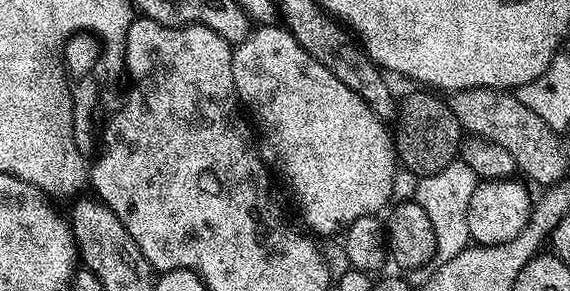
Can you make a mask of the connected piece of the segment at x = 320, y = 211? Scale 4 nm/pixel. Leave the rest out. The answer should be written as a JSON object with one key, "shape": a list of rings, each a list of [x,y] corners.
{"shape":[[[257,25],[249,34],[248,39],[239,43],[233,49],[232,67],[234,68],[234,88],[236,89],[237,99],[247,109],[248,106],[252,109],[252,114],[256,117],[257,124],[260,125],[260,134],[258,130],[260,157],[264,159],[265,166],[271,168],[275,173],[277,170],[288,181],[288,186],[292,189],[292,194],[296,197],[301,212],[304,213],[305,224],[303,223],[303,225],[305,227],[313,226],[313,228],[308,228],[313,231],[321,230],[324,234],[332,234],[335,230],[340,232],[351,225],[352,222],[358,220],[359,217],[379,215],[392,202],[391,185],[394,184],[394,176],[398,169],[398,155],[393,135],[390,133],[389,127],[388,130],[384,127],[387,126],[385,119],[377,116],[368,107],[366,100],[362,100],[362,96],[358,96],[358,92],[350,92],[350,88],[346,88],[346,84],[342,84],[342,80],[338,80],[338,76],[334,76],[334,72],[330,72],[330,68],[322,68],[322,64],[318,64],[318,60],[314,60],[314,56],[310,56],[310,52],[306,52],[306,48],[302,48],[302,44],[298,44],[298,40],[294,40],[292,33],[284,29],[283,25]]]}

